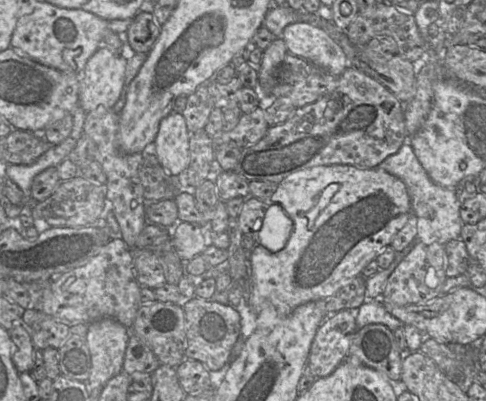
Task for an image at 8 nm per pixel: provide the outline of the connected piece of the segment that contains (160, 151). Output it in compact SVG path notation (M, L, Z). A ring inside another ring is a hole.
M171 112L164 117L154 140L156 155L165 170L177 177L190 163L191 132L182 113Z

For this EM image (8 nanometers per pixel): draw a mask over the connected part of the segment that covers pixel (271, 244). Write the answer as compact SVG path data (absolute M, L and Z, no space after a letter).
M272 203L259 230L259 245L271 252L278 252L287 244L292 230L291 218L279 204Z

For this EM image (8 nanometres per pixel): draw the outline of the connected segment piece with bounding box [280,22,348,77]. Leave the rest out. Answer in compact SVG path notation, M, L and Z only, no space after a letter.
M305 22L291 23L280 37L289 53L309 60L336 77L348 67L343 49L320 27Z

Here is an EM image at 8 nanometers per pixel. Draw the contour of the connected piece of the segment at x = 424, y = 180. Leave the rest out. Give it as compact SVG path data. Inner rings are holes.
M409 140L402 144L395 154L387 157L376 168L382 169L404 182L410 197L412 213L417 216L417 235L404 250L396 253L394 261L387 269L379 270L376 274L366 279L366 300L381 299L387 279L418 242L446 245L449 241L460 238L464 224L460 217L462 202L456 197L455 189L441 187L430 179L417 159Z

